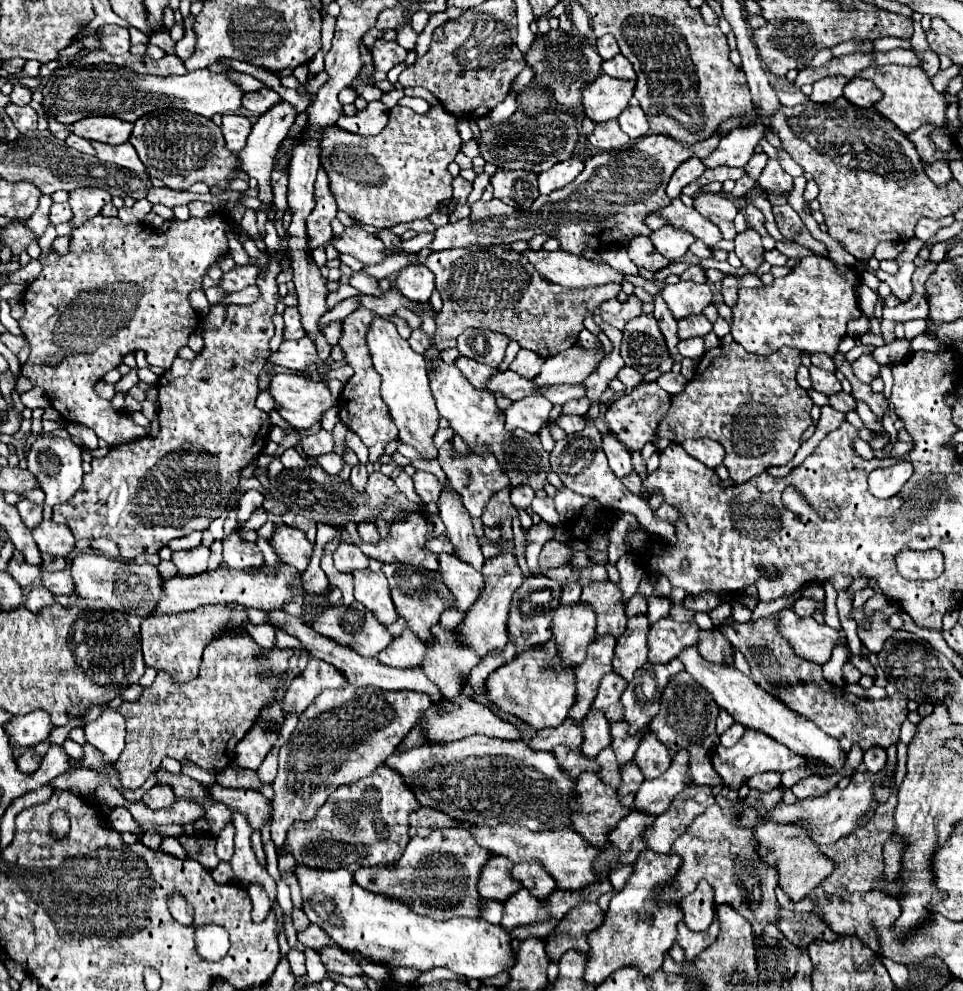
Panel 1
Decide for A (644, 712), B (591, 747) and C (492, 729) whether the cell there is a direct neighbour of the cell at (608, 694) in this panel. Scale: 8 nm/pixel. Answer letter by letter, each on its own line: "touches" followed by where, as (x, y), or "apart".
A: touches (620, 701)
B: touches (602, 715)
C: apart

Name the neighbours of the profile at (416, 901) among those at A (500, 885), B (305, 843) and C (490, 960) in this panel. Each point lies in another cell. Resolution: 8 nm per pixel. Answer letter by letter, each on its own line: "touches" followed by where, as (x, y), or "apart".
A: touches (478, 876)
B: touches (384, 863)
C: touches (408, 904)

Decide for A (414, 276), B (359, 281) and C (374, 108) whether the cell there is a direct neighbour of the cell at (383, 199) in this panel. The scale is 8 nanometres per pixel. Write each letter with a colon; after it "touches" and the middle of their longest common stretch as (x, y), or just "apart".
A: apart
B: apart
C: touches (362, 134)

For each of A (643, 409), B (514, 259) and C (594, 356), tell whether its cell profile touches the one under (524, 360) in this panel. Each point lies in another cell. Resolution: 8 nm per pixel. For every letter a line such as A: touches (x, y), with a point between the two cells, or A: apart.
A: apart
B: touches (534, 352)
C: touches (540, 368)

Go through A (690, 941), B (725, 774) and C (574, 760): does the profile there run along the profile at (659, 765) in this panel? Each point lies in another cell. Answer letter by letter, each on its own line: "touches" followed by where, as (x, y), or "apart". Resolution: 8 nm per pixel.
A: apart
B: apart
C: apart

